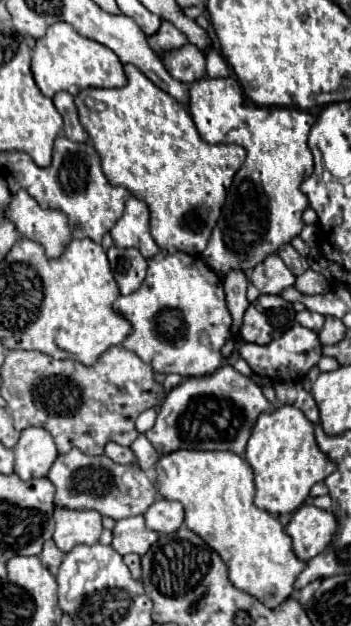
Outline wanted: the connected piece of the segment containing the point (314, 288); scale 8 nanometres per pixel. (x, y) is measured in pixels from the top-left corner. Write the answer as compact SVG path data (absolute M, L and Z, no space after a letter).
M313 270L301 274L295 282L295 288L303 294L321 294L325 288L325 278Z

